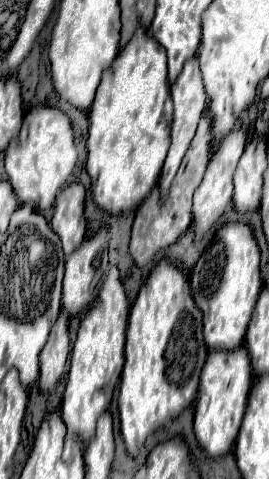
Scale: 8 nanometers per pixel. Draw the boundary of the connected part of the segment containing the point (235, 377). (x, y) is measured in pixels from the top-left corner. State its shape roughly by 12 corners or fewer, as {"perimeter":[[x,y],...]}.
{"perimeter":[[245,346],[211,350],[193,430],[209,458],[235,444],[251,388]]}

